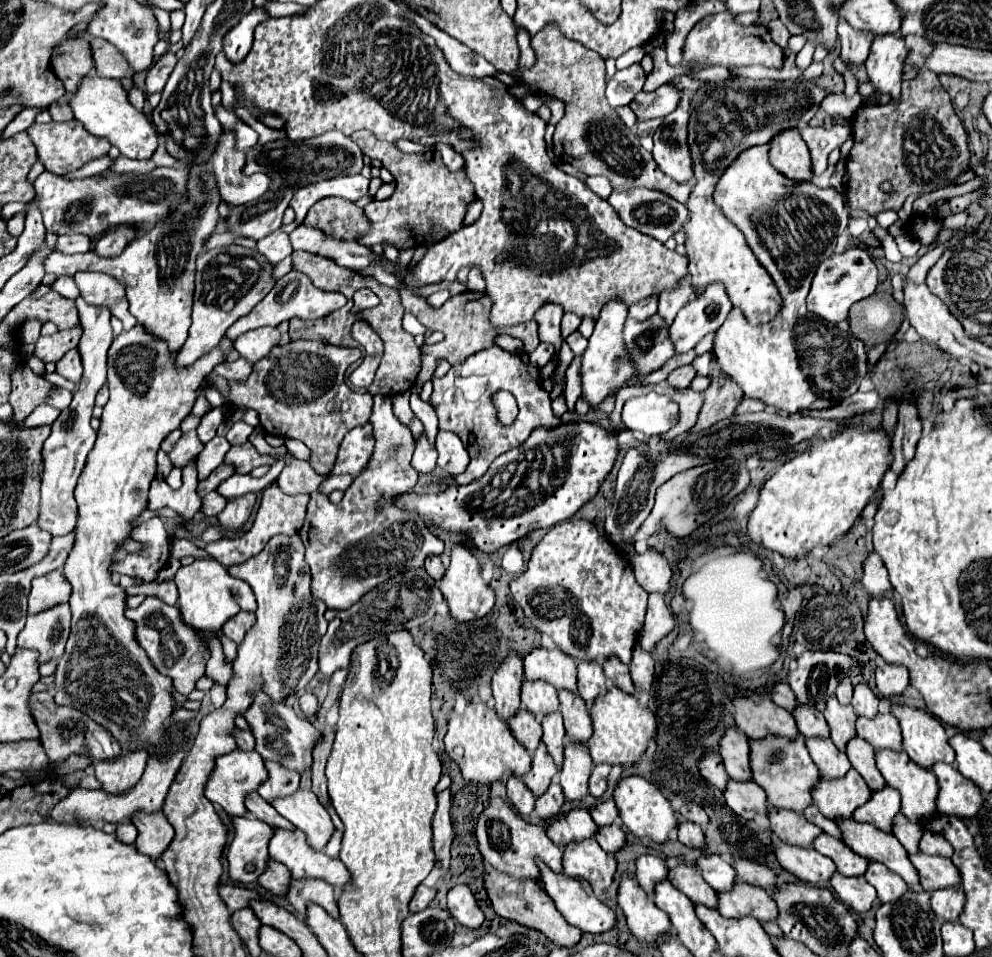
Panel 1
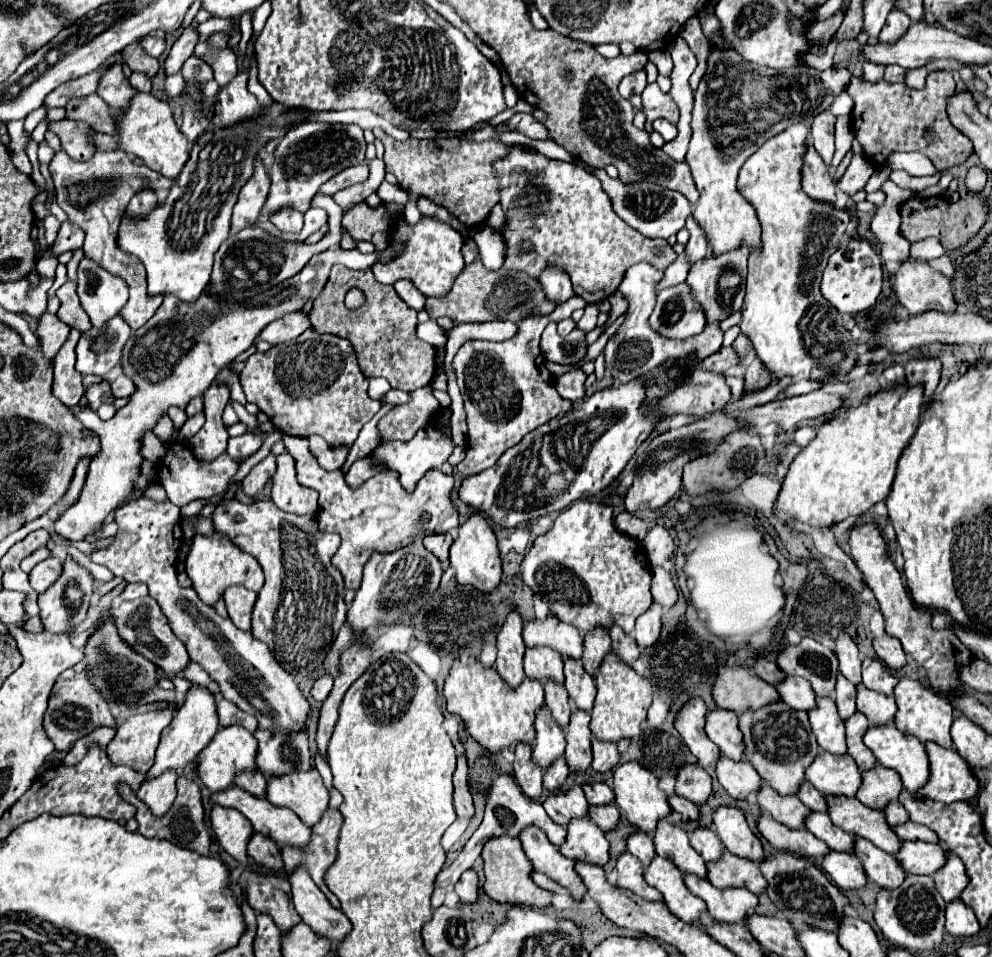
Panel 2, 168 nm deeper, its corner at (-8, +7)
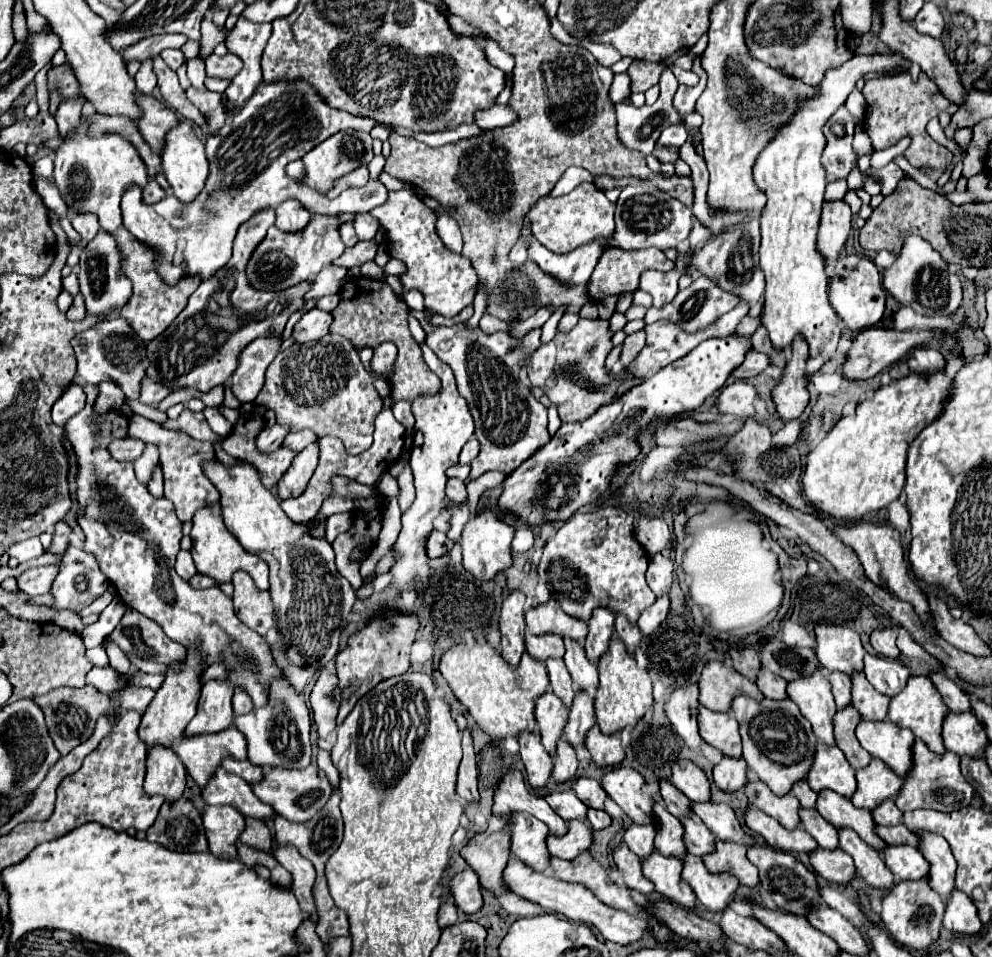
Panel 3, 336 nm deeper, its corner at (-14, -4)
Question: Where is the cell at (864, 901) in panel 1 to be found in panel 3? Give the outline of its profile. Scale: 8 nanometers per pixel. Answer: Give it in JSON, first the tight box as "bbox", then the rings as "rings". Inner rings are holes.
{"bbox":[810,847,856,885],"rings":[[[818,847],[816,851],[810,853],[810,863],[812,863],[814,871],[830,883],[848,885],[856,875],[854,861],[842,849],[828,851],[828,849]]]}

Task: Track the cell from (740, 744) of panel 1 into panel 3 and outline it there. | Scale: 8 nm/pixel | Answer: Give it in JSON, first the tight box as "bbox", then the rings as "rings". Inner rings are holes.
{"bbox":[698,707,742,759],"rings":[[[700,707],[698,723],[700,723],[700,735],[708,745],[720,749],[722,755],[726,757],[734,759],[742,757],[738,721],[734,719],[732,713],[716,713],[706,707]]]}

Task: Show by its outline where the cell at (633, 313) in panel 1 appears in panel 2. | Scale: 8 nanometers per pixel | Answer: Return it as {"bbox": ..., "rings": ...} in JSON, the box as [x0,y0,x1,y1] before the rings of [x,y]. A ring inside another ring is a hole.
{"bbox":[656,254,690,292],"rings":[[[678,254],[676,262],[674,262],[670,268],[666,268],[666,272],[664,272],[664,280],[660,282],[660,288],[658,288],[656,292],[660,292],[662,288],[668,288],[668,286],[672,286],[672,284],[680,284],[680,282],[684,282],[686,276],[688,276],[688,270],[690,270],[690,264],[688,264],[686,254]]]}

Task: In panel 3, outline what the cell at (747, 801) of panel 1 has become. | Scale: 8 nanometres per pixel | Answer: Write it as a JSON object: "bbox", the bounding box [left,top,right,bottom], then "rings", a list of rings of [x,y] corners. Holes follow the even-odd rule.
{"bbox":[714,757,748,793],"rings":[[[722,757],[722,761],[714,767],[714,783],[724,793],[744,791],[748,783],[748,767],[744,759],[730,759]]]}

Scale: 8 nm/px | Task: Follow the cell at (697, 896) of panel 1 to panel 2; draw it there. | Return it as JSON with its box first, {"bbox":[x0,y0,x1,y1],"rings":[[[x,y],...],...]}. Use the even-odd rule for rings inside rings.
{"bbox":[654,820,706,878],"rings":[[[660,820],[654,832],[654,846],[656,846],[656,854],[672,860],[682,872],[692,872],[696,876],[706,878],[704,860],[690,846],[688,834],[680,826],[670,824],[668,820]]]}

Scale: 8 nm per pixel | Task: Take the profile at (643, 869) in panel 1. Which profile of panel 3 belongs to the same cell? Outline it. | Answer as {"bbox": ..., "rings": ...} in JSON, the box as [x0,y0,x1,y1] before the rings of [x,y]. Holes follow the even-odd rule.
{"bbox":[624,825,656,859],"rings":[[[632,825],[624,833],[624,843],[640,859],[646,859],[646,855],[650,855],[650,851],[654,851],[654,837],[656,837],[656,829],[652,825],[644,825],[644,827]]]}

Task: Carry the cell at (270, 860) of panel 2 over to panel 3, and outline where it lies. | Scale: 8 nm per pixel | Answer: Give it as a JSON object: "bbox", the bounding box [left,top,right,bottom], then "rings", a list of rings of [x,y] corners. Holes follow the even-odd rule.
{"bbox":[240,817,272,853],"rings":[[[246,817],[246,829],[240,835],[240,841],[246,843],[248,847],[254,847],[256,851],[270,853],[270,849],[272,849],[272,833],[266,827],[266,823],[262,823],[258,819]]]}

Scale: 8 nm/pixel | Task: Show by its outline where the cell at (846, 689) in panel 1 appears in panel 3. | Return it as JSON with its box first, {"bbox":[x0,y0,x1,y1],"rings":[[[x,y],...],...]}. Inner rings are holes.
{"bbox":[816,623,866,675],"rings":[[[820,623],[816,625],[816,655],[822,663],[824,669],[828,671],[842,671],[846,675],[854,675],[854,671],[862,671],[862,659],[866,655],[862,643],[860,643],[860,635],[848,627],[840,627],[840,625],[826,625]]]}

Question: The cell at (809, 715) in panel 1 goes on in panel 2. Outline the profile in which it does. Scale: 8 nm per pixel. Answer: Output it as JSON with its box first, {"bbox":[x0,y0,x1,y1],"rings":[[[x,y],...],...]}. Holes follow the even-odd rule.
{"bbox":[774,676,816,710],"rings":[[[784,676],[784,680],[778,682],[774,688],[780,700],[796,710],[808,710],[812,708],[812,704],[816,704],[812,686],[800,676]]]}

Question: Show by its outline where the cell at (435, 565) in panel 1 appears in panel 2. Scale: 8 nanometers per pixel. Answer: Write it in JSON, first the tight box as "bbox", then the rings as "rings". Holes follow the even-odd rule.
{"bbox":[424,534,452,560],"rings":[[[432,534],[432,536],[424,536],[424,546],[426,550],[430,550],[432,554],[438,556],[438,560],[446,560],[448,552],[450,552],[450,544],[452,544],[452,536],[446,534]]]}

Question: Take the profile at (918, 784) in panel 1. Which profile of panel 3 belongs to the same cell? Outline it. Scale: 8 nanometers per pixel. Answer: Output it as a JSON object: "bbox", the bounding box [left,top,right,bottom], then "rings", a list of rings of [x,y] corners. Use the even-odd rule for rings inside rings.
{"bbox":[856,721,914,779],"rings":[[[862,721],[856,729],[860,745],[876,759],[882,759],[900,779],[906,779],[914,765],[914,735],[910,729],[894,727],[890,721]]]}

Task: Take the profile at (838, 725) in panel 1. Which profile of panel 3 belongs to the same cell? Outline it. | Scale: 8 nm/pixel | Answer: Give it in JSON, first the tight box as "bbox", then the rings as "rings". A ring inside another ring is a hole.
{"bbox":[830,671,852,711],"rings":[[[834,671],[834,673],[830,673],[830,683],[832,683],[832,693],[834,693],[838,709],[842,711],[842,707],[852,705],[852,699],[850,699],[850,691],[852,691],[850,675]]]}

